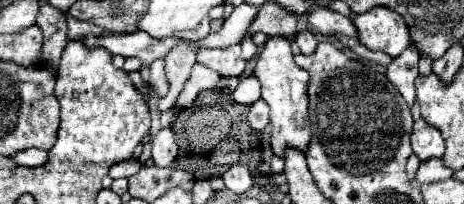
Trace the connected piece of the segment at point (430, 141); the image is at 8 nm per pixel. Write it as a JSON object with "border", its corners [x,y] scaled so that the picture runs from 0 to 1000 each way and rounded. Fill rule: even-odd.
{"border":[[[899,588],[890,608],[886,716],[907,794],[920,775],[933,775],[933,765],[950,775],[959,745],[959,696],[955,696],[946,637],[929,627],[929,608],[920,608],[916,588]]]}

